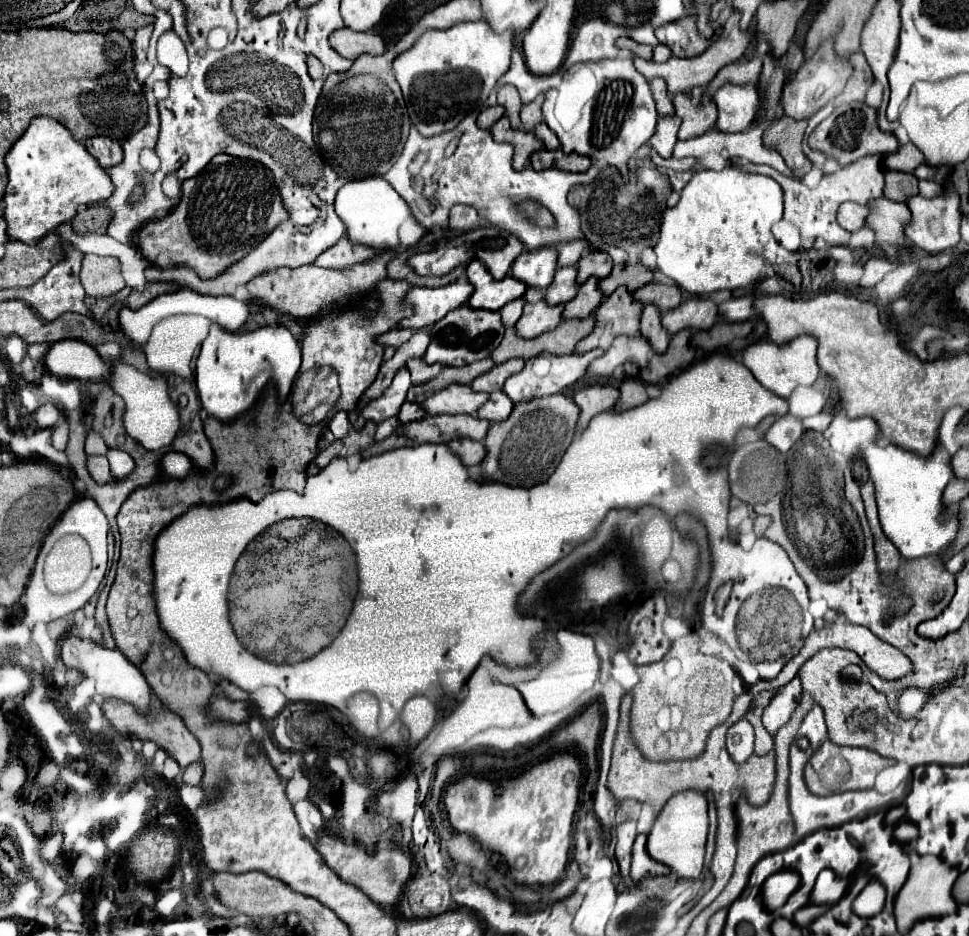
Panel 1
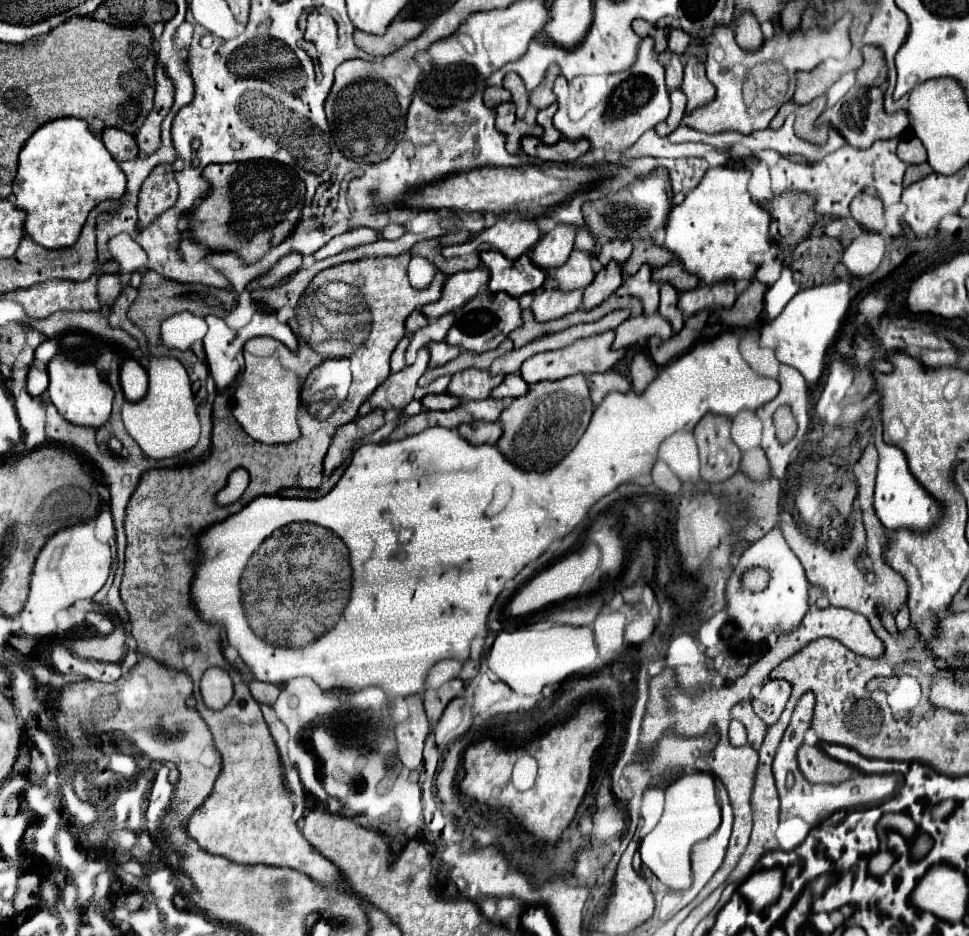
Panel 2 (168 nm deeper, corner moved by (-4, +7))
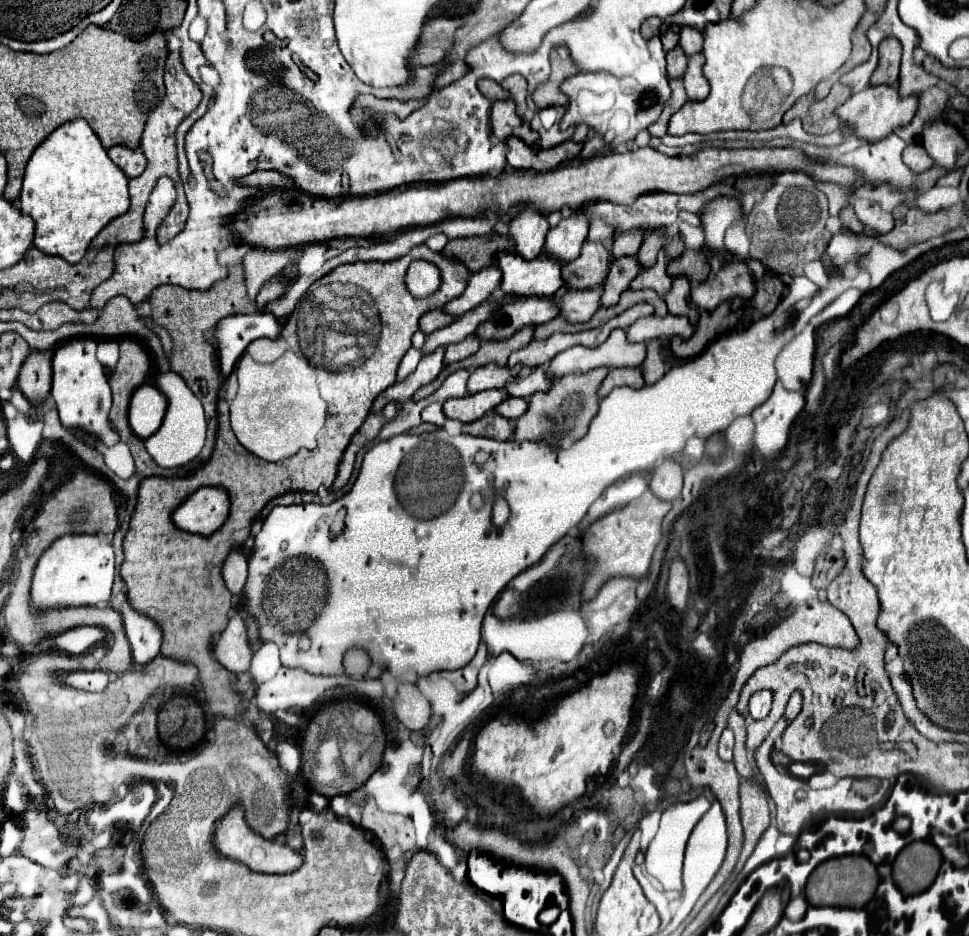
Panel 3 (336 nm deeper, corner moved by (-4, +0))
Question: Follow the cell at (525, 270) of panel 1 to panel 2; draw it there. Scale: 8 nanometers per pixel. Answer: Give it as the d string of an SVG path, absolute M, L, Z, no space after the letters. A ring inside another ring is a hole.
M555 226L533 246L531 262L547 272L563 266L573 250L573 240L575 226Z

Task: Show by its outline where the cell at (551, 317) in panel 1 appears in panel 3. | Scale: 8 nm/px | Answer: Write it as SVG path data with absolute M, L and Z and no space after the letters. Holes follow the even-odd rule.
M603 285L583 291L569 289L559 301L561 315L567 317L571 323L589 321L595 315L595 311L601 307L601 295L603 295Z

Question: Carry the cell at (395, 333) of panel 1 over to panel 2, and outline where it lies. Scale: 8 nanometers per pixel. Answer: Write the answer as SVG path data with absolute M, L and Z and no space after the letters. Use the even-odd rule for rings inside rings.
M415 310L415 312L409 314L409 318L405 320L405 330L407 330L407 332L415 332L415 330L427 326L427 322L429 322L429 320L427 320L419 310Z

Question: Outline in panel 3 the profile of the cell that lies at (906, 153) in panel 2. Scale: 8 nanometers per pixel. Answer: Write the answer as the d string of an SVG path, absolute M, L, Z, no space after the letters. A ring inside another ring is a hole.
M911 143L911 145L907 145L905 151L903 151L903 161L907 163L907 167L909 167L915 175L919 175L919 173L923 173L923 171L927 171L927 169L931 169L931 167L935 165L935 163L931 161L931 157L927 155L927 151L923 149L921 143Z

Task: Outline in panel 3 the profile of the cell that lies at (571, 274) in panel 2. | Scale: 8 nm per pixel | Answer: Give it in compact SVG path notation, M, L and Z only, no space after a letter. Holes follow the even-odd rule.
M585 241L583 253L563 265L563 279L569 289L591 289L603 285L611 267L611 251L603 243Z

